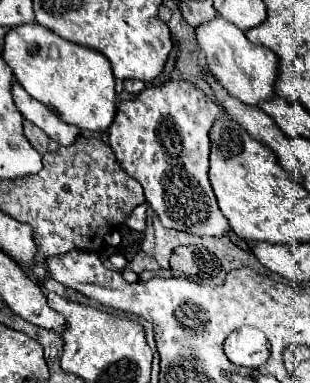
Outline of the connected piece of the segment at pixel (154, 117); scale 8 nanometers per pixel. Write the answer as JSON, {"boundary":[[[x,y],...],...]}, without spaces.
{"boundary":[[[169,80],[163,86],[147,88],[133,100],[121,102],[117,116],[109,126],[109,146],[113,148],[119,166],[135,178],[143,190],[145,200],[161,218],[165,228],[183,230],[195,236],[223,236],[229,232],[229,222],[221,214],[215,194],[211,190],[207,170],[209,170],[209,130],[215,118],[221,114],[221,108],[203,94],[195,84],[187,80]]]}

